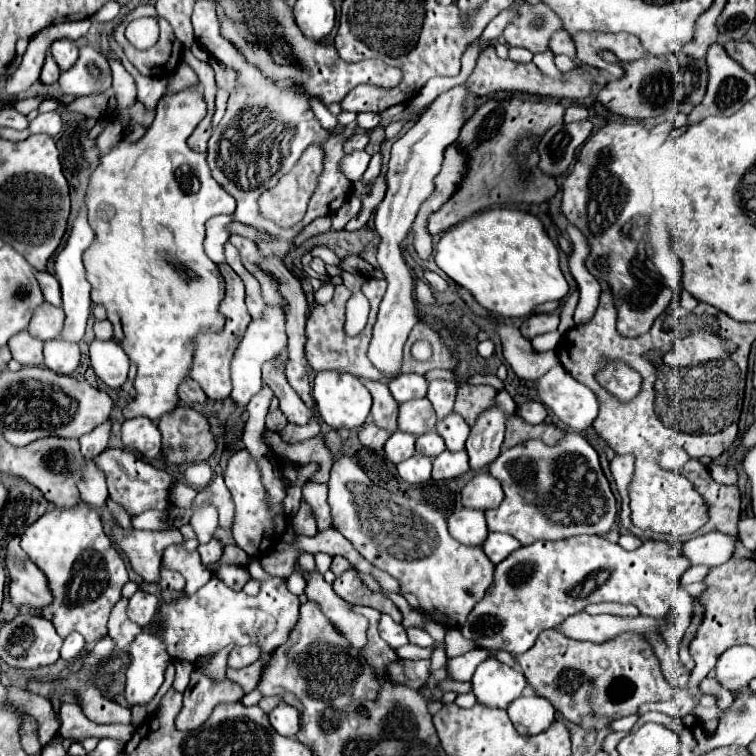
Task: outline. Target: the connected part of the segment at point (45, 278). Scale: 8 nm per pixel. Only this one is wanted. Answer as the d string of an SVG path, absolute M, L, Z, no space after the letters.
M36 271L36 279L40 283L40 289L44 293L44 299L52 305L62 305L62 297L60 297L60 285L56 281L54 275L46 273L46 271Z

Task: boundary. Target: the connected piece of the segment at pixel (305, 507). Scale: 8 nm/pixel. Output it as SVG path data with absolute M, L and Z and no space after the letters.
M306 501L300 503L300 509L298 509L298 513L294 515L292 525L294 525L294 531L296 531L296 533L314 535L314 529L316 529L316 515L314 515L314 511L310 509L310 505L308 505Z

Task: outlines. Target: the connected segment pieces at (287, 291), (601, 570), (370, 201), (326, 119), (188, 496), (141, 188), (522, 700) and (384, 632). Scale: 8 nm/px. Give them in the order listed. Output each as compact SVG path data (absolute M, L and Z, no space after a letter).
M232 235L230 243L236 245L240 249L242 255L242 263L244 267L258 279L260 287L262 287L262 297L268 305L278 305L282 307L284 315L286 315L286 335L288 335L288 353L290 353L290 361L286 367L286 377L290 381L290 385L294 387L294 391L300 395L300 399L314 411L316 403L312 399L312 387L310 387L310 379L308 379L308 371L306 371L306 355L304 355L304 345L306 345L306 319L308 319L308 303L306 303L306 295L302 291L300 281L286 269L284 259L278 255L264 255L258 245L252 239L246 239L242 235Z
M578 535L562 541L536 541L528 547L516 549L508 559L496 565L494 583L486 591L486 597L474 605L466 623L460 627L460 633L478 647L520 655L534 645L542 631L556 629L566 617L584 611L590 603L630 603L638 607L642 615L666 621L670 611L668 597L678 587L680 577L688 567L690 563L680 555L680 551L664 541L646 541L634 551L626 551L618 543L610 543L598 535Z
M378 177L378 181L370 187L366 187L362 181L356 181L353 183L352 194L361 198L362 209L360 213L346 225L346 231L356 231L360 227L366 225L366 221L370 219L372 211L382 203L384 199L384 193L386 193L386 181L382 177Z
M305 93L310 103L310 109L314 109L314 115L318 117L318 121L322 123L322 127L324 129L334 129L336 127L336 117L326 109L326 105L322 105L314 95L310 95L310 93Z
M178 483L172 485L172 493L170 493L170 503L173 505L182 505L182 507L189 507L196 497L197 492L188 487L186 483Z
M198 89L162 97L156 107L156 119L146 135L138 143L120 141L100 157L100 165L90 177L86 203L96 241L84 253L84 265L88 281L92 283L92 301L104 305L108 321L114 325L112 339L122 345L130 361L138 367L134 381L136 397L124 409L126 419L148 417L160 421L160 417L180 407L178 387L190 377L196 337L200 333L218 333L224 325L220 313L224 281L218 265L204 253L204 223L218 213L232 214L236 200L212 179L206 155L184 147L188 135L204 115L206 103Z
M530 695L518 697L508 705L508 715L518 733L536 735L542 733L554 721L556 709L544 697Z
M382 615L380 619L380 635L382 639L392 647L392 649L398 649L400 645L406 645L408 643L408 637L406 637L406 631L400 623L394 623L390 615Z

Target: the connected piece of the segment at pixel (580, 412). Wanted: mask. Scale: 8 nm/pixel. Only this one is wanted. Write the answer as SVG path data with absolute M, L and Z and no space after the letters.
M562 365L550 369L536 381L542 403L554 411L554 415L576 431L584 431L598 417L598 399L582 383L574 381Z

